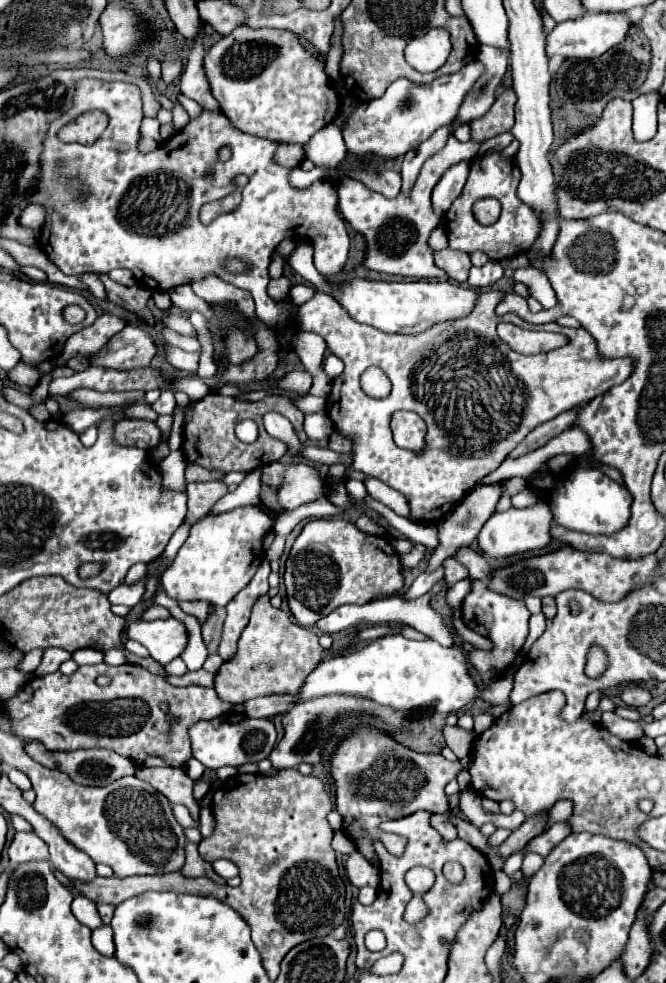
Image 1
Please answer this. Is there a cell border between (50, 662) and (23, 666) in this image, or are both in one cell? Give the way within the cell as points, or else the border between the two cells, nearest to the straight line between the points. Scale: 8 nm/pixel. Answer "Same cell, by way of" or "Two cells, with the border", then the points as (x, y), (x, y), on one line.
Two cells, with the border (33, 675), (33, 673), (36, 671), (36, 668), (38, 667), (39, 661), (42, 659), (43, 649)

